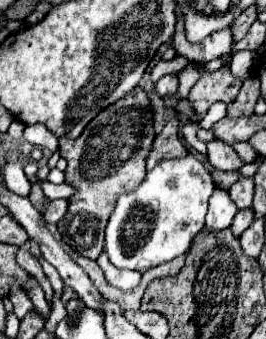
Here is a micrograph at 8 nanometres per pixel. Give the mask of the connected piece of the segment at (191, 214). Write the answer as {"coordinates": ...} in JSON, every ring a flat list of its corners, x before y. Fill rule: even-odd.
{"coordinates":[[192,153,186,157,174,157,174,159,162,159,154,169,146,171,144,181,130,193,124,193,118,197,116,207,108,219,106,225,106,245,104,251,110,259,112,265,116,265,118,269,134,269,134,271,148,271,160,263,166,263,178,255,184,255,190,249,192,239,196,237,196,233,204,227,204,215,208,209,208,199,214,193,214,183,212,177,208,173,208,169,204,167,204,163,200,159,196,159],[146,217,156,217,154,221,146,221,144,225,138,223,136,227,128,227,128,223,132,219,146,219]]}

